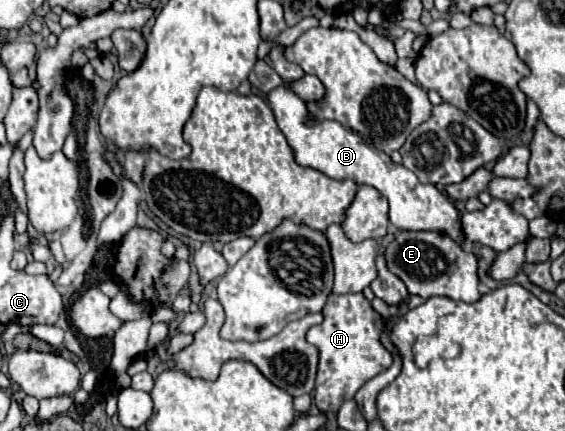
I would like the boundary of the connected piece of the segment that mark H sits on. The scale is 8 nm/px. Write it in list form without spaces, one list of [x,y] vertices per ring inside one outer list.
[[[362,292],[358,294],[330,294],[322,308],[324,320],[306,332],[306,340],[318,348],[320,364],[314,390],[314,402],[320,412],[338,412],[346,400],[376,374],[392,366],[392,354],[380,342],[382,316],[370,306]]]

